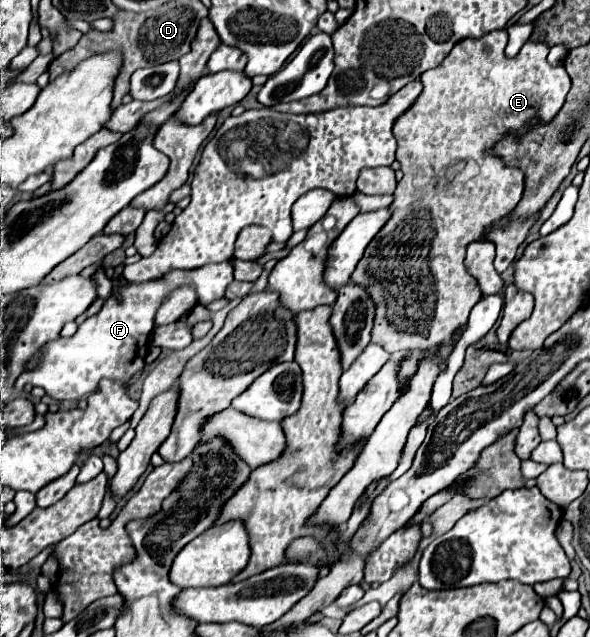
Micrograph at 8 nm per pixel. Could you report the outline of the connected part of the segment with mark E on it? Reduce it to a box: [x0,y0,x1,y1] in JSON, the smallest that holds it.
[351,31,571,353]

